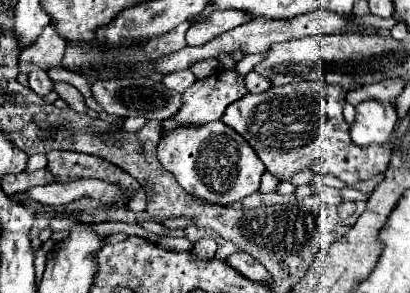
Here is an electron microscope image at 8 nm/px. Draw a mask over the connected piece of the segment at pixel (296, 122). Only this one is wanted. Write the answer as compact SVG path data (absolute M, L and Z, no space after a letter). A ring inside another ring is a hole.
M325 81L271 87L271 91L245 95L243 99L231 103L223 115L223 123L235 127L235 131L251 143L259 159L263 159L267 171L279 181L289 181L295 173L313 169L317 161L333 161L341 171L337 179L353 187L353 183L373 179L375 175L387 171L393 143L387 141L385 145L373 143L369 147L357 147L349 135L349 125L343 119L345 95L347 91L343 87ZM305 99L309 103L313 101L313 107L307 107Z

